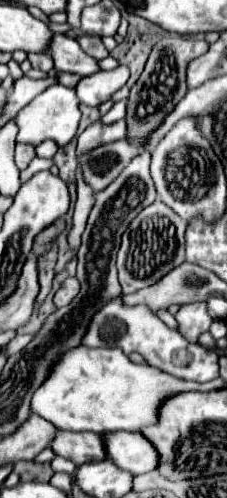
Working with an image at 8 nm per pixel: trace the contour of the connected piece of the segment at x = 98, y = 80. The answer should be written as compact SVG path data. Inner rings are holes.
M119 65L111 71L97 71L89 77L83 77L81 83L75 87L75 93L81 103L87 107L99 107L101 103L109 101L115 91L119 91L129 79L129 69Z

